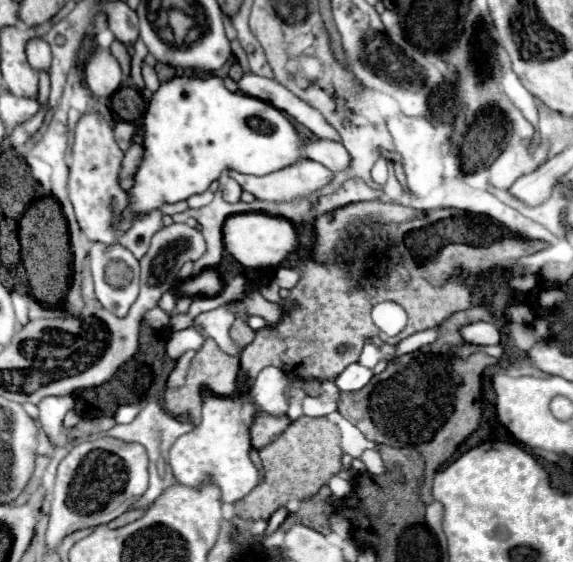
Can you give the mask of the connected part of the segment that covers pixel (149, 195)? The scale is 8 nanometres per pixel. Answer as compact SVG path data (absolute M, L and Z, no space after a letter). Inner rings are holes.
M214 74L206 76L176 76L168 82L162 82L158 92L154 92L148 110L144 114L144 158L134 176L134 186L130 190L130 204L122 214L120 230L130 228L134 214L146 214L160 208L164 202L188 200L192 194L208 190L208 186L218 180L224 170L238 170L242 174L264 176L276 170L282 170L290 164L306 158L302 136L290 118L276 110L274 106L238 92L226 90L222 78Z

